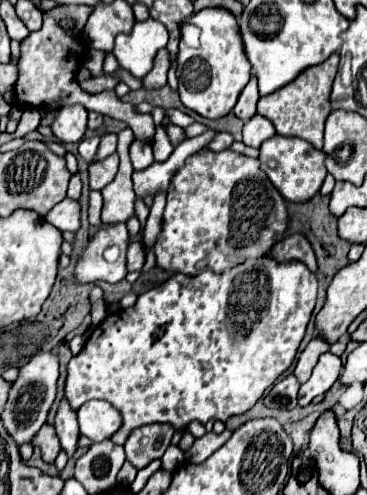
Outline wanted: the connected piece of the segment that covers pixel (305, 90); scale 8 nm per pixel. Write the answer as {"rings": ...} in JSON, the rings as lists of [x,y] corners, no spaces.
{"rings":[[[335,52],[321,66],[315,66],[313,70],[305,70],[305,74],[301,74],[301,78],[295,78],[289,86],[283,86],[281,90],[259,98],[257,114],[271,120],[277,134],[303,138],[313,148],[321,150],[321,146],[323,146],[323,126],[325,126],[327,116],[333,112],[329,96],[331,96],[333,78],[337,74],[337,66],[339,66],[339,54]]]}

